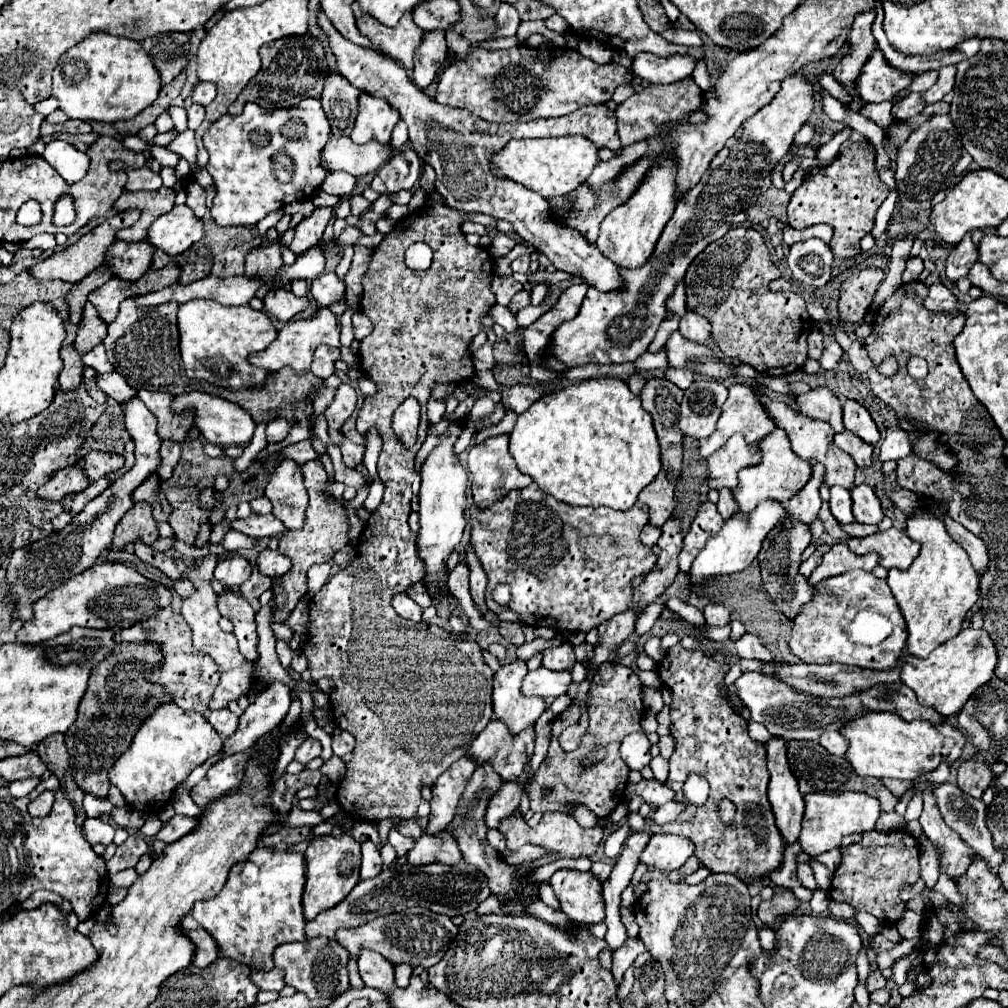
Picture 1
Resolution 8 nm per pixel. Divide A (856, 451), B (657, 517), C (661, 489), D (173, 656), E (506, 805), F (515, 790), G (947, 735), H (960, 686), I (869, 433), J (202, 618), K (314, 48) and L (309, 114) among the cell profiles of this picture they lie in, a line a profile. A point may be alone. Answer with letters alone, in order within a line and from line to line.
A
B C
D
E F
G
H
I
J
K
L

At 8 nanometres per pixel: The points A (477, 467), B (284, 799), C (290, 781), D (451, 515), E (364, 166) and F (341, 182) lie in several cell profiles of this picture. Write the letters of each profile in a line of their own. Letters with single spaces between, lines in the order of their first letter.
A
B C
D
E
F

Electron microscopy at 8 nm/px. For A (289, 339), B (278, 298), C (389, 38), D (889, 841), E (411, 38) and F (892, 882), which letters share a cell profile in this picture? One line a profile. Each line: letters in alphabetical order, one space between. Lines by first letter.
A
B
C E
D F

